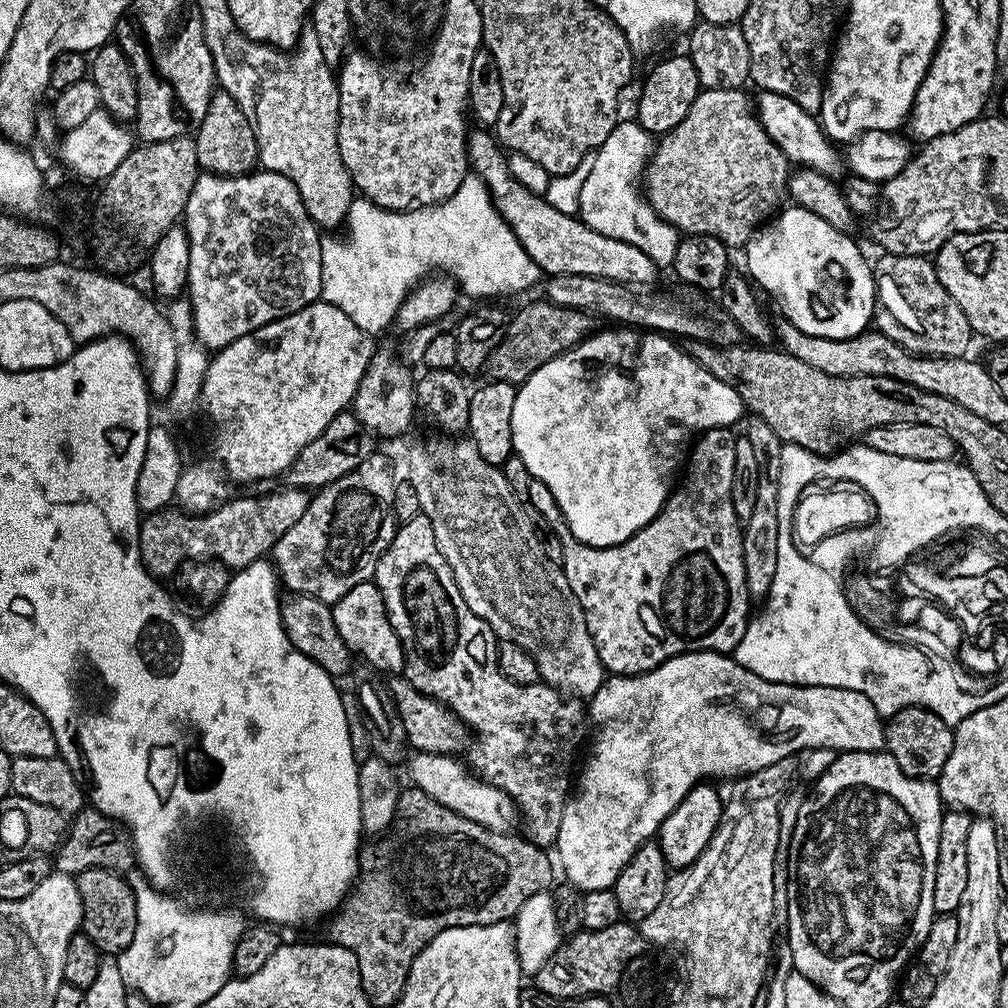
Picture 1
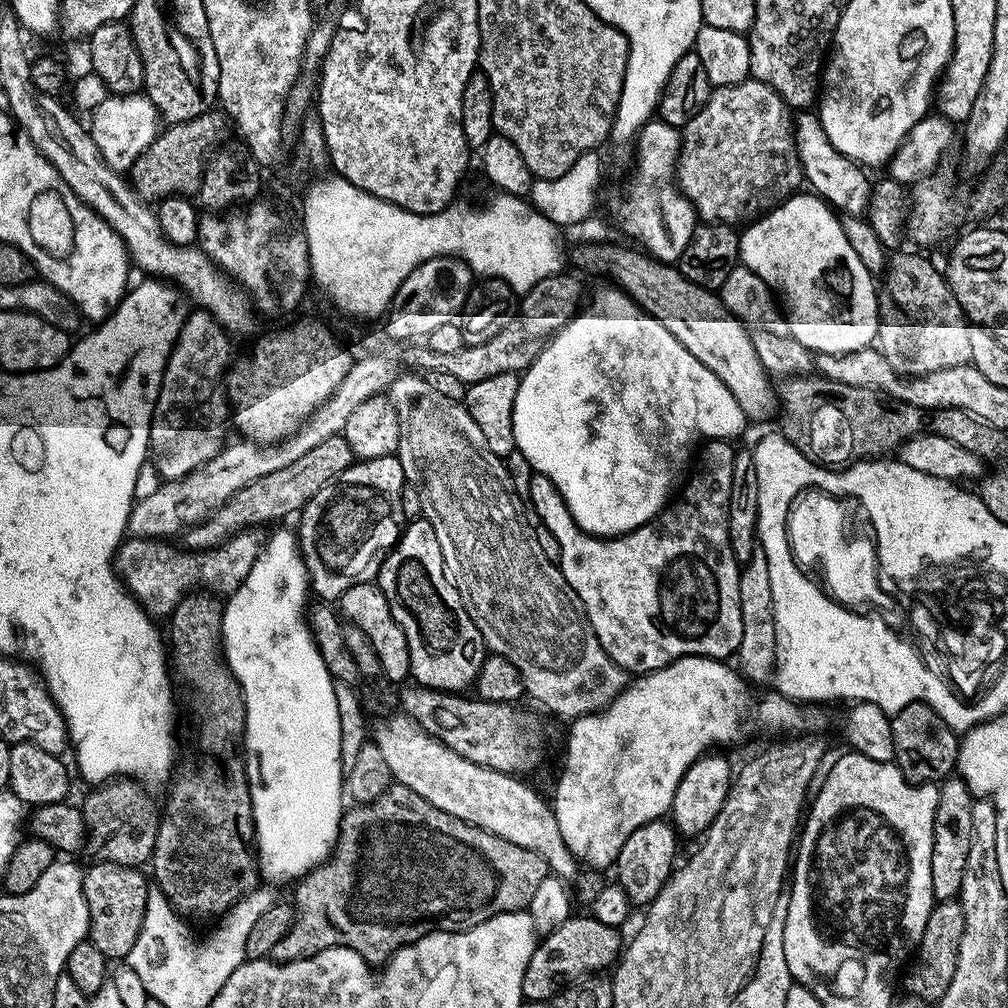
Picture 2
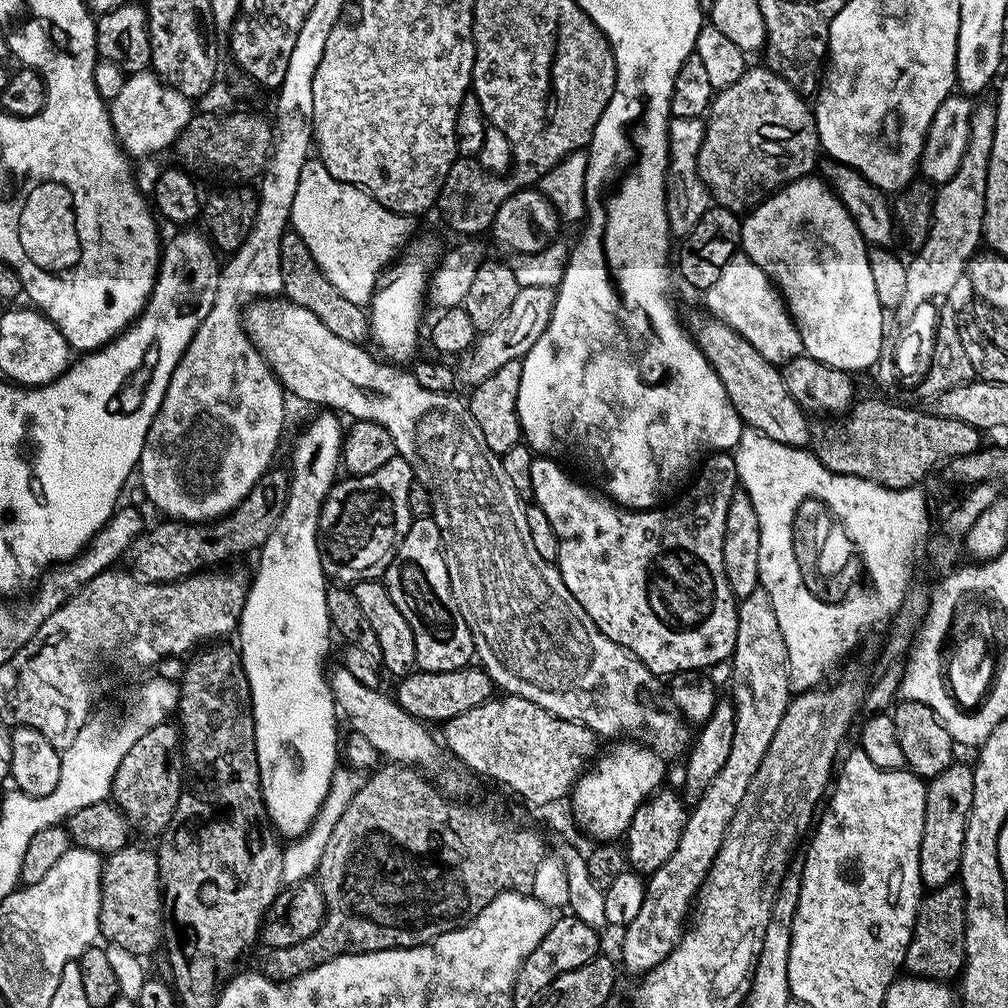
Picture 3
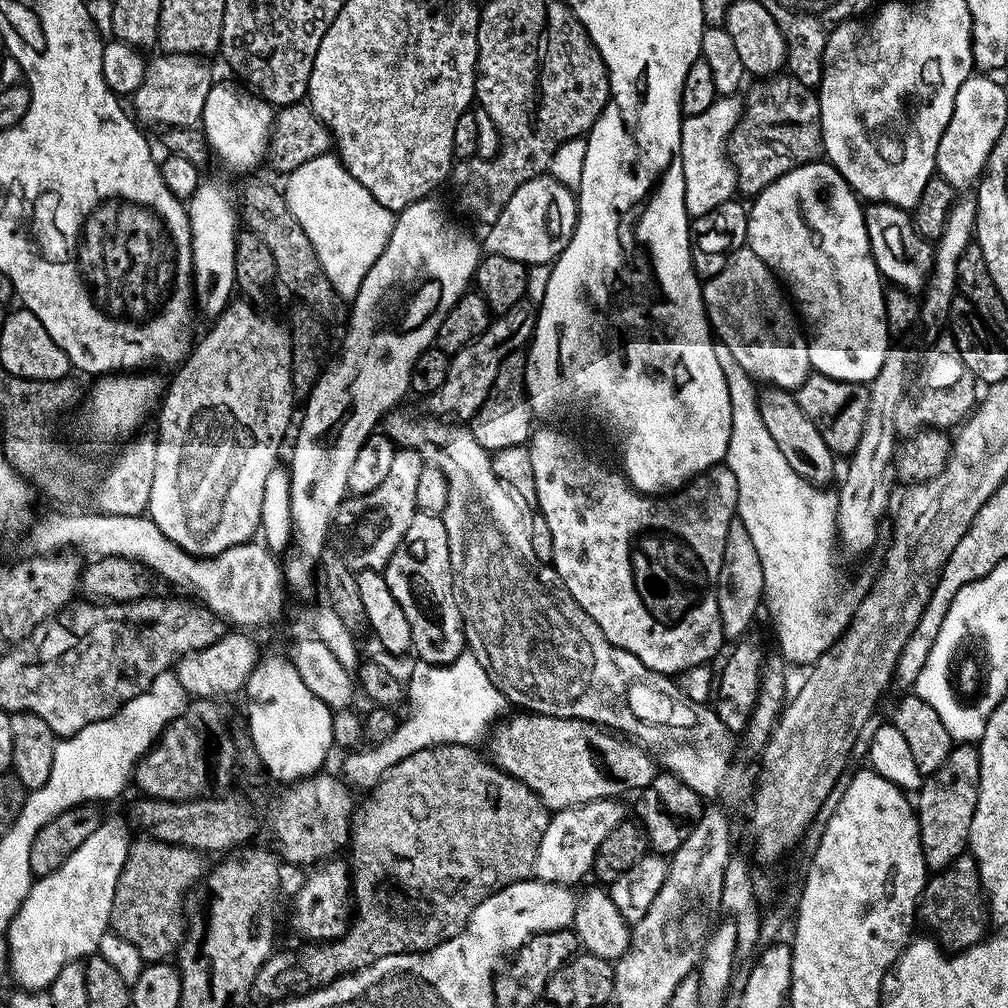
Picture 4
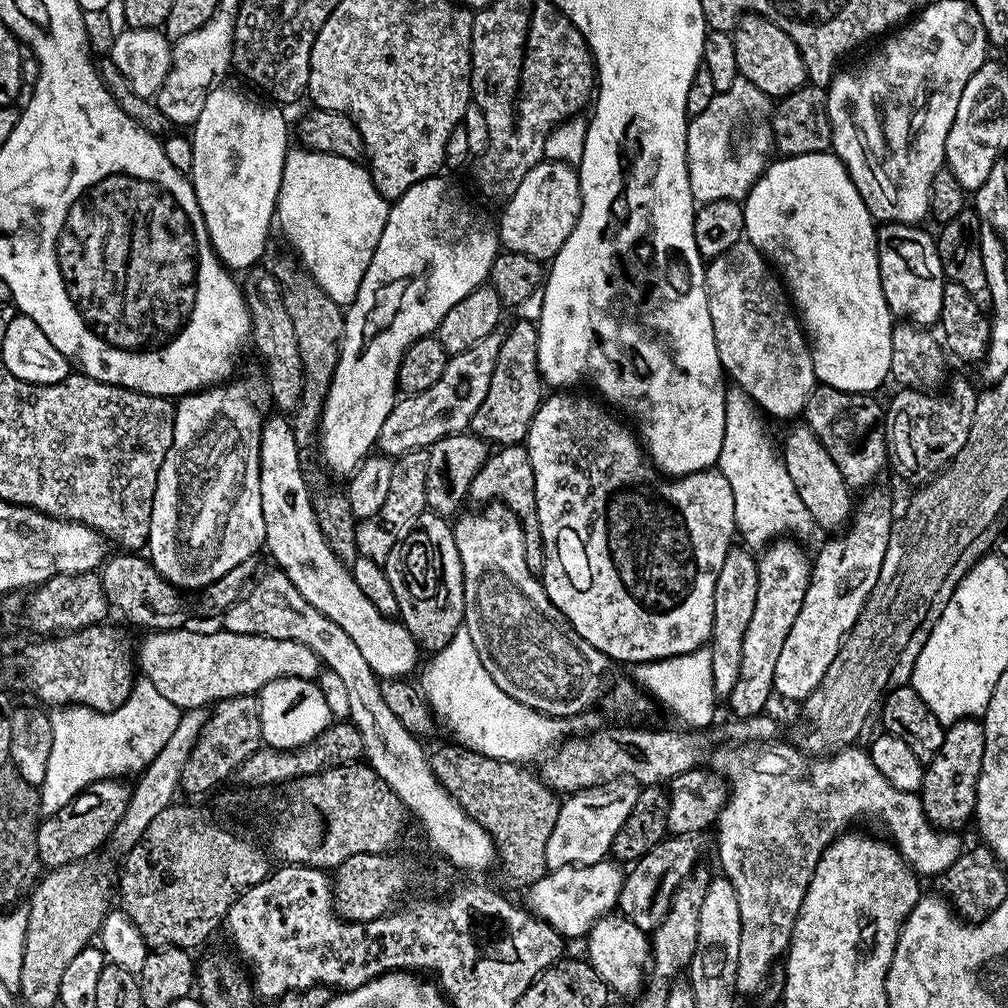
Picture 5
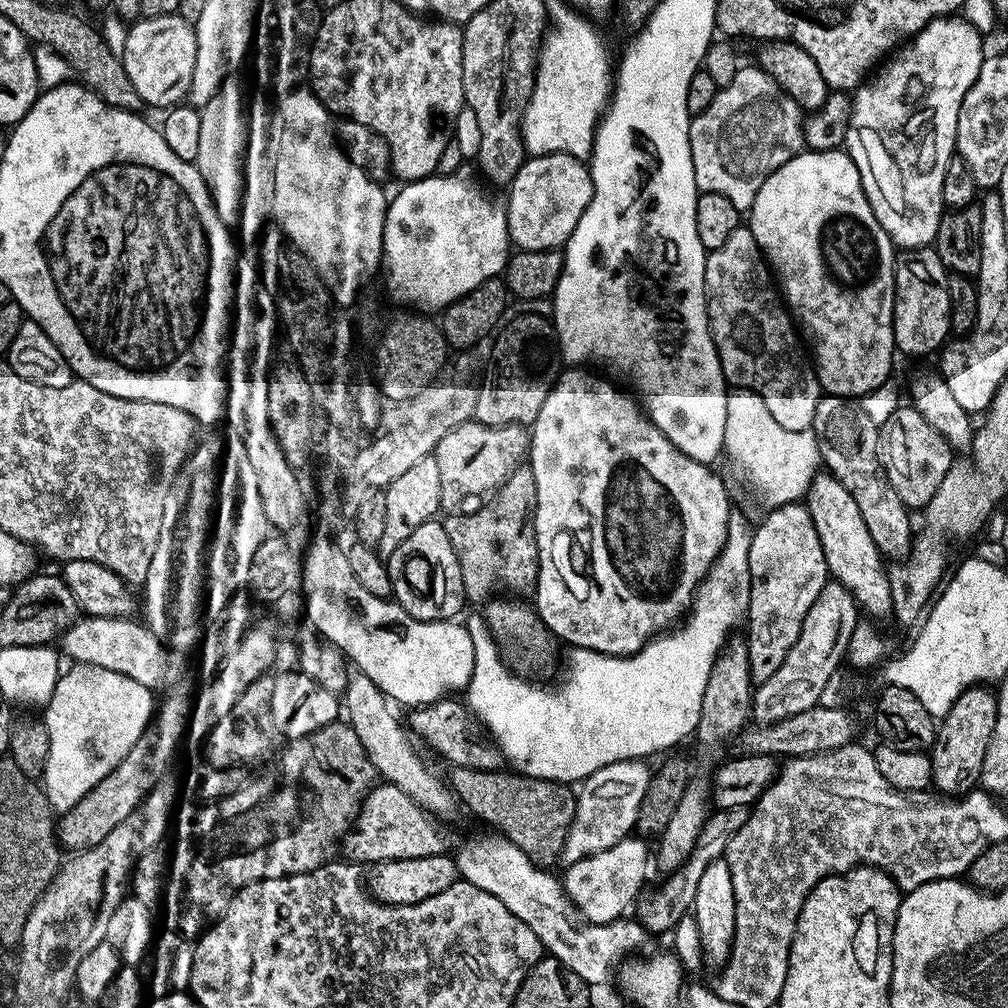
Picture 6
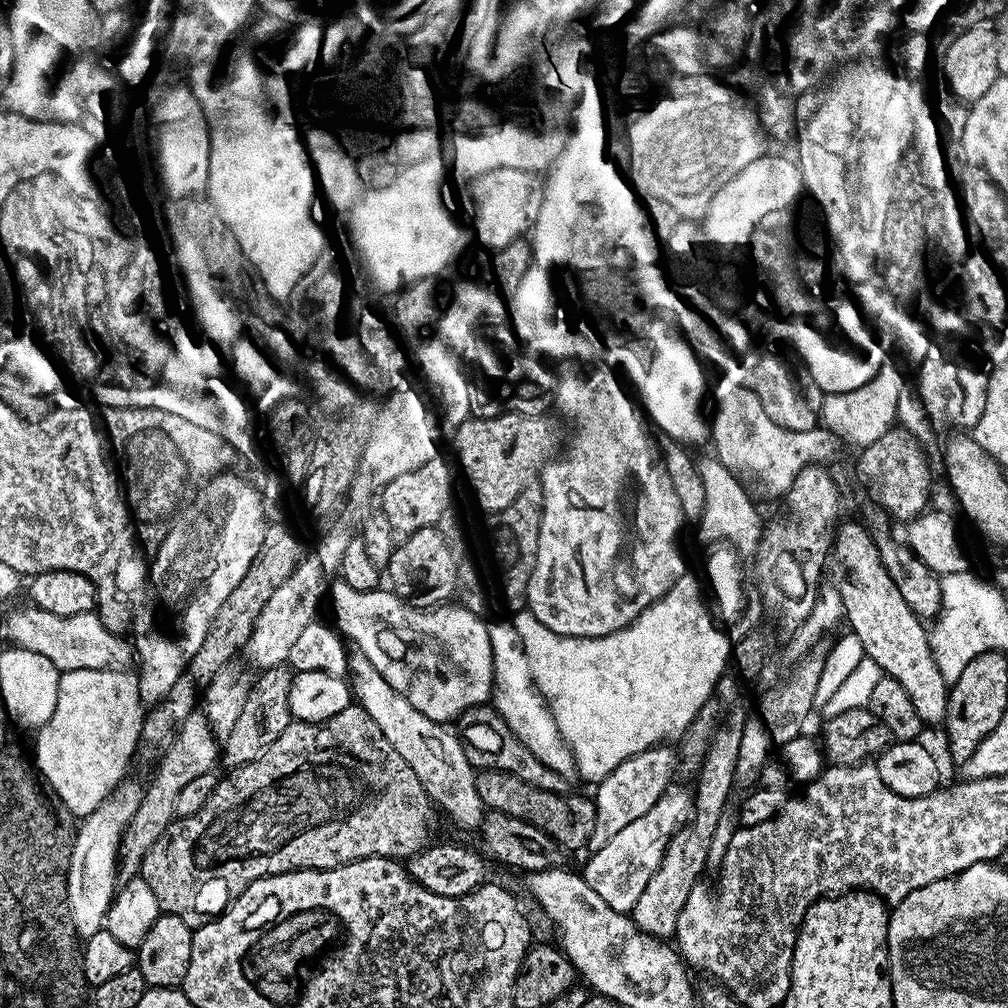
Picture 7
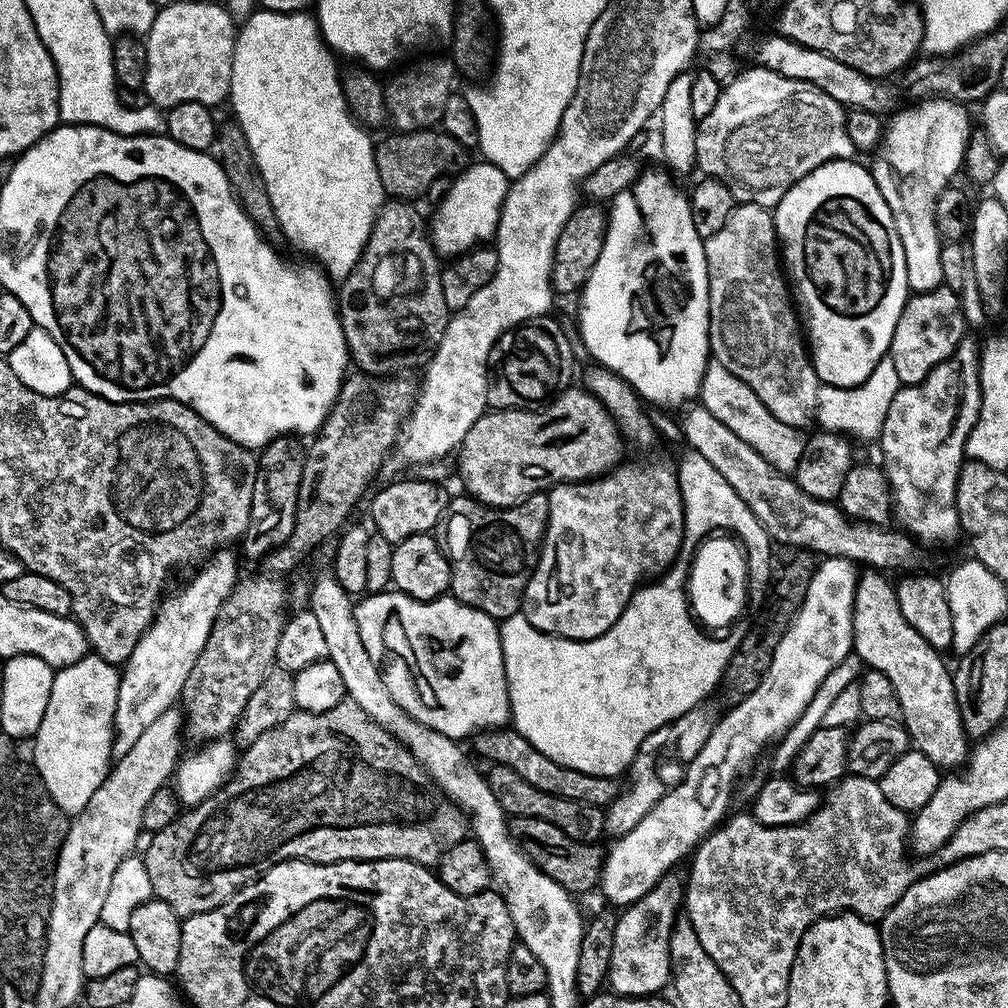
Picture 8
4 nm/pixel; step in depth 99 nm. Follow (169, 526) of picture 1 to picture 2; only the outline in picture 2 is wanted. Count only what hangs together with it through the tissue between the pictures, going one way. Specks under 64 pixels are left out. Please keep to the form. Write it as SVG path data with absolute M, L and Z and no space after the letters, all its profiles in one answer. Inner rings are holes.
M248 528L205 552L193 552L180 546L175 548L167 539L133 536L121 544L114 563L125 588L135 595L141 608L153 618L168 618L196 585L212 594L236 592L260 557L266 543L266 536L262 533L260 528Z

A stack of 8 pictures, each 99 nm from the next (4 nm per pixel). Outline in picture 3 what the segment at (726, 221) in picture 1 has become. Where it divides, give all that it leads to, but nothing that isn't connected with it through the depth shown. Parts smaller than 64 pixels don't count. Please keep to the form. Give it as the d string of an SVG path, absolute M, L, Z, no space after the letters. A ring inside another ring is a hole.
M748 66L742 76L738 78L733 85L719 89L719 91L713 95L712 107L707 113L706 123L704 125L704 141L698 150L698 174L702 178L705 186L708 187L709 192L711 192L713 201L715 201L719 207L728 208L737 214L743 213L745 210L757 208L762 201L773 196L774 193L779 192L780 189L785 188L786 185L793 184L795 180L803 180L805 176L813 175L813 173L817 171L816 159L822 156L820 135L818 134L816 113L813 105L809 103L805 97L801 96L798 90L794 90L794 86L790 86L790 82L778 78L778 74L774 74L767 66L759 67L760 68L754 68L754 66Z

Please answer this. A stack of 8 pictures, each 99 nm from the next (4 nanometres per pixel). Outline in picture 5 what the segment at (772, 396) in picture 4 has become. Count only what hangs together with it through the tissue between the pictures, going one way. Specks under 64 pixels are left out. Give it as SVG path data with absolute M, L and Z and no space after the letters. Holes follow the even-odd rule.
M806 426L799 427L790 429L788 437L784 440L784 452L782 448L784 465L802 502L806 502L806 510L810 510L813 525L820 527L821 524L824 528L839 529L854 511L854 500L848 497L849 486L844 481L842 470L834 466L834 458L826 454L820 439Z

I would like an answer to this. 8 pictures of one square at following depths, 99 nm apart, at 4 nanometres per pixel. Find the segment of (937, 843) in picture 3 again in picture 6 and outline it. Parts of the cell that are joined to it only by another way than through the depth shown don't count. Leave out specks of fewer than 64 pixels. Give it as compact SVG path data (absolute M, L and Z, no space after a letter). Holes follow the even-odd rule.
M988 686L967 688L956 699L954 706L939 721L936 740L932 743L931 787L937 793L949 798L965 796L980 784L982 762L986 758L986 750L990 746L990 738L994 734L996 721L996 692Z

